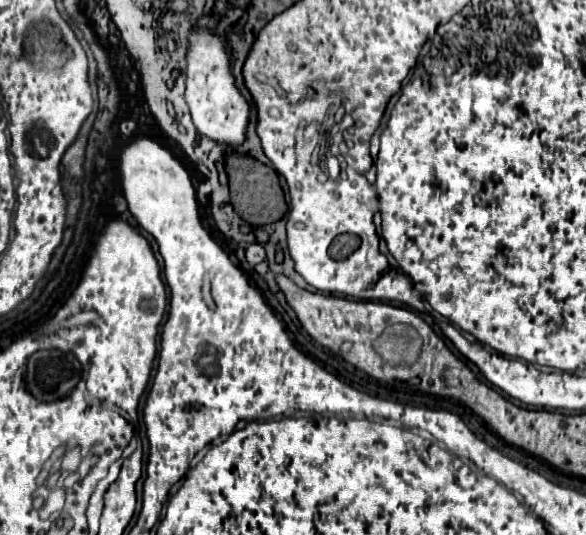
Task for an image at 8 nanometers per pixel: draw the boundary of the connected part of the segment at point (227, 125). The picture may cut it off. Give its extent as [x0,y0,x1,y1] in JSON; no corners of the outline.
[186,32,250,148]

